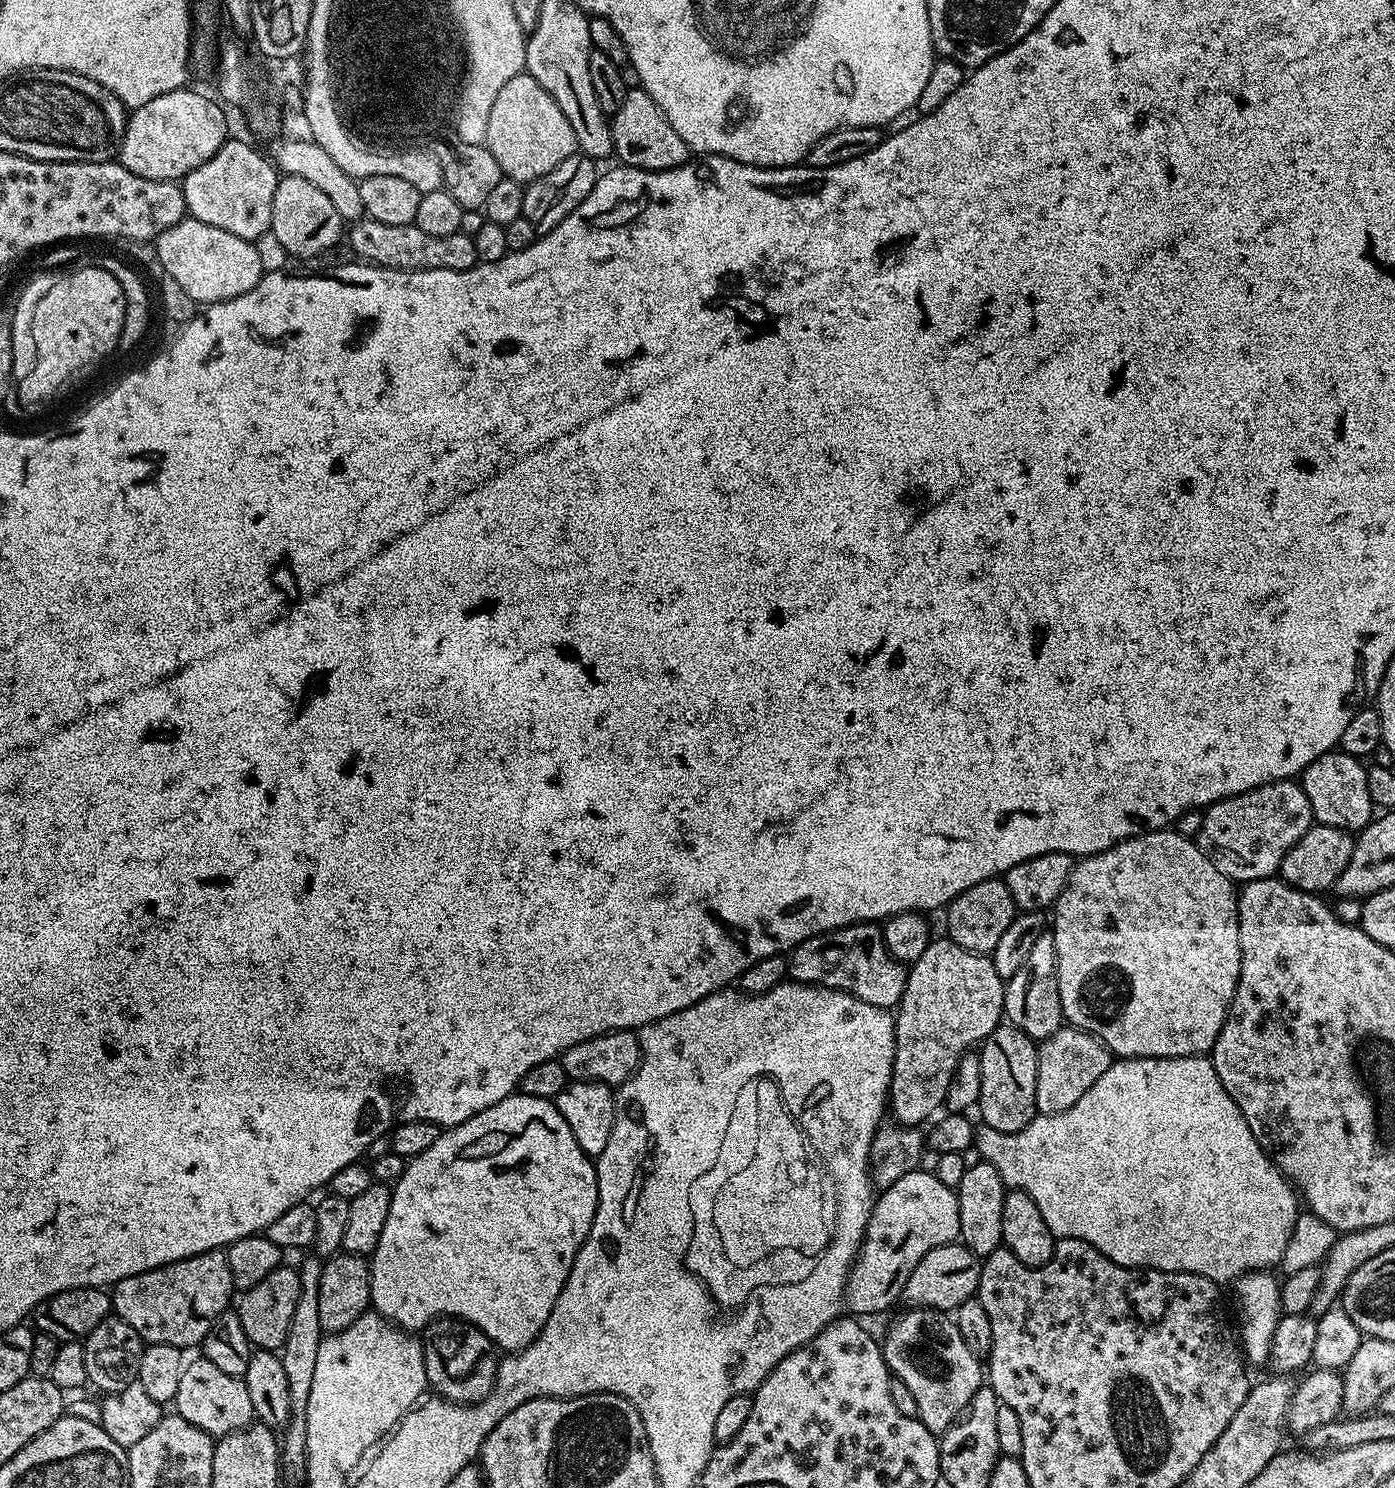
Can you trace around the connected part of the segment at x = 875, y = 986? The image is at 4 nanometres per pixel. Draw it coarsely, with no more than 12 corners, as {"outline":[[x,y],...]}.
{"outline":[[881,925],[793,948],[788,976],[895,1009],[908,974]]}

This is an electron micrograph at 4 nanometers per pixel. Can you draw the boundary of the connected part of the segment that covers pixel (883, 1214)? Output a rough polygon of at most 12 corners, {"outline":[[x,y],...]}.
{"outline":[[935,1171],[875,1197],[844,1287],[847,1311],[884,1312],[914,1266],[959,1237]]}

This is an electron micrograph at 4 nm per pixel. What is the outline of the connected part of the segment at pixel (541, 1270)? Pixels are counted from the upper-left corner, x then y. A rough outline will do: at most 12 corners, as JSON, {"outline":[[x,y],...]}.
{"outline":[[523,1094],[405,1163],[370,1257],[405,1330],[521,1352],[597,1210]]}

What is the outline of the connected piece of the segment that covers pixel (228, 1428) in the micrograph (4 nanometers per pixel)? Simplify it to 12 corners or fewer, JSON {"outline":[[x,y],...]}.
{"outline":[[185,1363],[174,1412],[213,1438],[254,1420],[243,1379]]}

